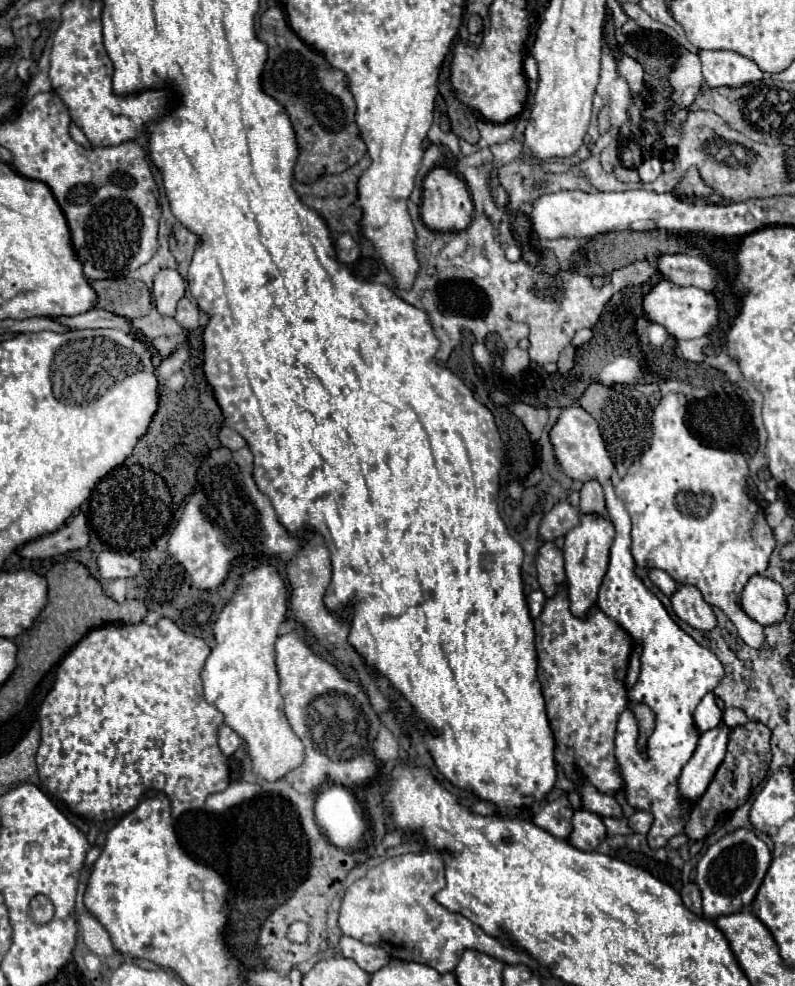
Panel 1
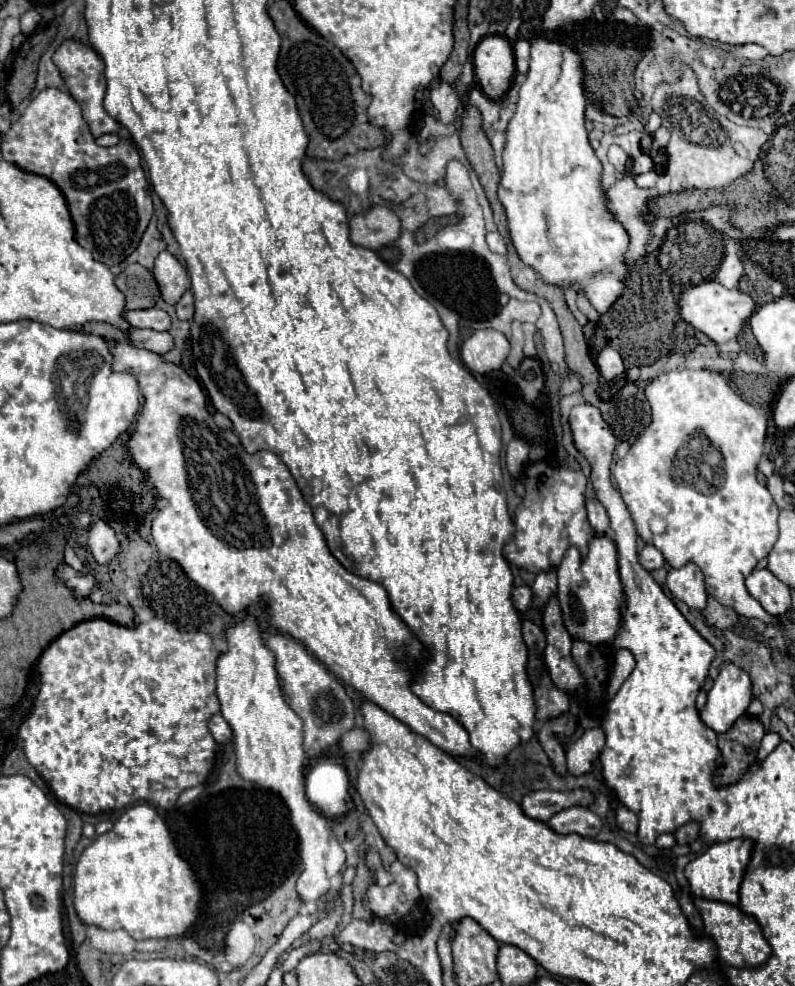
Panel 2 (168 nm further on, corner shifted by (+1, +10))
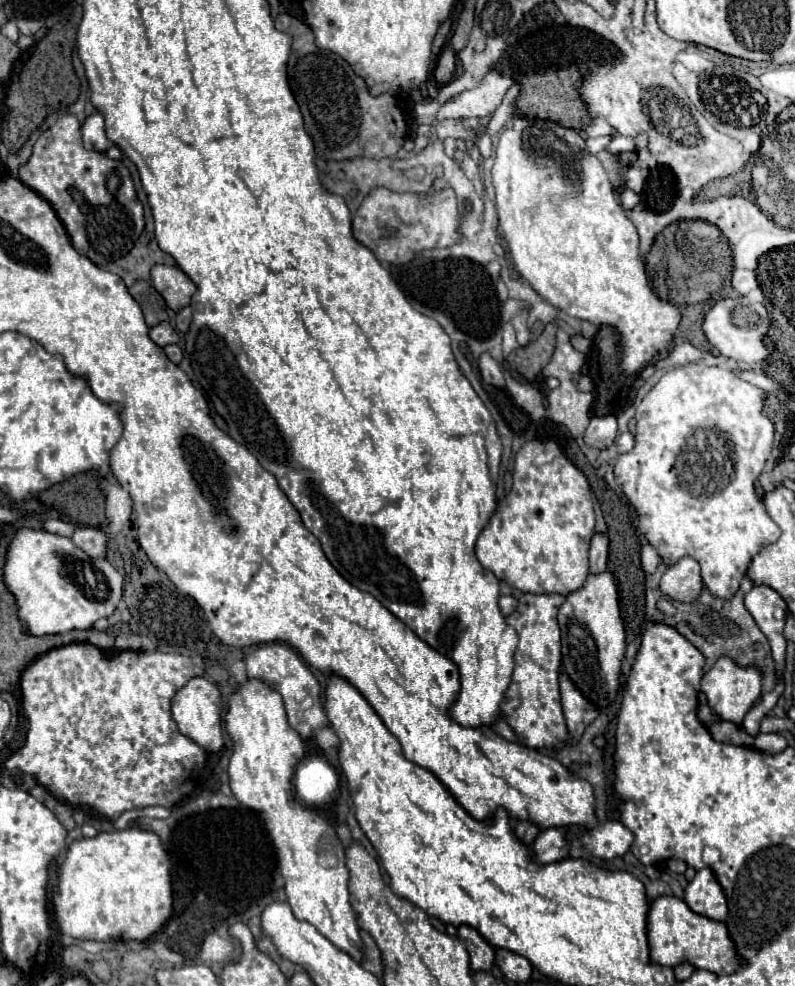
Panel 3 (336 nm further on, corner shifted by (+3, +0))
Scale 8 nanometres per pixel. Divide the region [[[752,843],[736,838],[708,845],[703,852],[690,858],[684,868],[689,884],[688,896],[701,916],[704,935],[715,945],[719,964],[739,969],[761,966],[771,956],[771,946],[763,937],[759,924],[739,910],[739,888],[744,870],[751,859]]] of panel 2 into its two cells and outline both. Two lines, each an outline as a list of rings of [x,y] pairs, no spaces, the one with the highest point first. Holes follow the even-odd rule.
[[[741,838],[708,845],[703,852],[691,857],[691,861],[684,868],[684,876],[689,884],[689,892],[697,898],[738,906],[739,888],[744,870],[749,859],[751,859],[751,851],[752,843]]]
[[[688,892],[688,896],[701,916],[703,934],[711,938],[715,945],[719,964],[734,966],[739,969],[751,969],[767,962],[771,956],[771,946],[763,937],[761,928],[755,919],[741,912],[738,906],[697,898],[697,896],[692,896],[690,892]]]

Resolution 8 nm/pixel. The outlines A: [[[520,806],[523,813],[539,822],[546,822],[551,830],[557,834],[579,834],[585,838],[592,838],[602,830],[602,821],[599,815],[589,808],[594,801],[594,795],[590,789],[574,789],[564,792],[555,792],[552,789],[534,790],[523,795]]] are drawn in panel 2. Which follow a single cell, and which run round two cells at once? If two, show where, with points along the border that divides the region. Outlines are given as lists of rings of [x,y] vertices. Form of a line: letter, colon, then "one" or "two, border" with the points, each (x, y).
A: two, border (588, 807), (581, 804), (564, 807), (557, 811), (546, 823)

